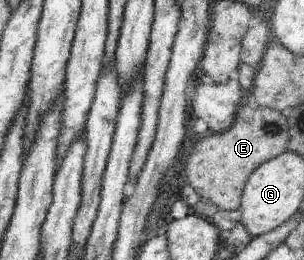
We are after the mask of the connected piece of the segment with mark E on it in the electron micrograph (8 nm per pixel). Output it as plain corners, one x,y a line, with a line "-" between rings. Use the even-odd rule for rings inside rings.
244,102
236,108
230,129
198,137
186,161
188,183
201,198
209,199
220,210
238,210
250,174
265,161
286,152
288,142
288,120
283,112
262,106
252,108

